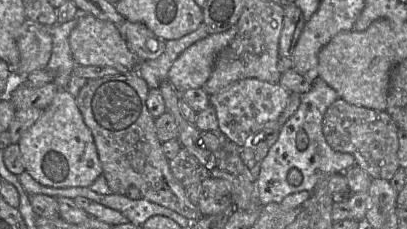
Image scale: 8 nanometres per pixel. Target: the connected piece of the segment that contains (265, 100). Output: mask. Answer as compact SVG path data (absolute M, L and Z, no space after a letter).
M255 78L233 82L221 91L209 95L209 103L216 110L218 129L233 143L244 147L262 134L274 130L283 113L289 94L279 83L269 83Z

